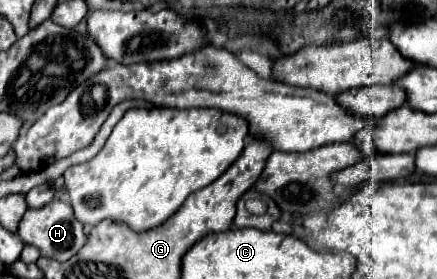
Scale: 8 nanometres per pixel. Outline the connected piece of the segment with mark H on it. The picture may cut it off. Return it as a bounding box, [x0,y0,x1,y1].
[17,199,87,263]

